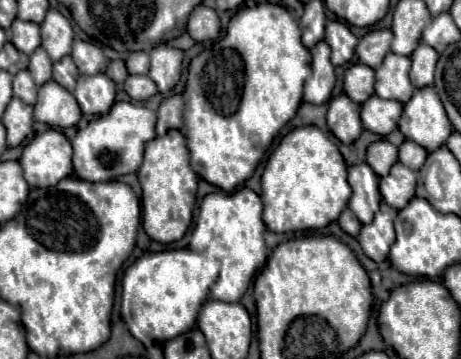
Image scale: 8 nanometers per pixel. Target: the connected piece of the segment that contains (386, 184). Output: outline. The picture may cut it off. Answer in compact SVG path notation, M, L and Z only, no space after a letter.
M394 163L390 173L380 179L380 193L394 209L404 209L416 191L416 173L402 163Z

